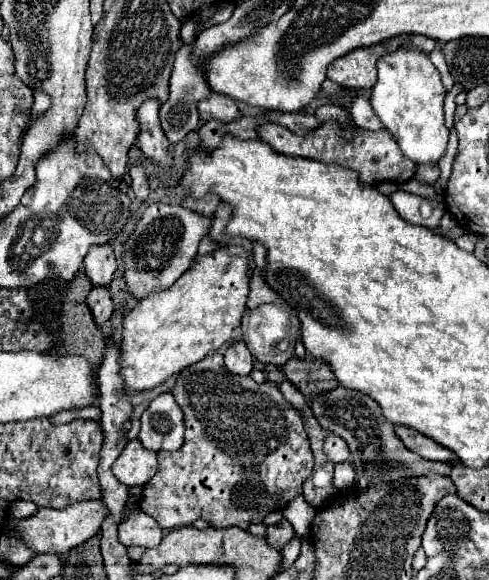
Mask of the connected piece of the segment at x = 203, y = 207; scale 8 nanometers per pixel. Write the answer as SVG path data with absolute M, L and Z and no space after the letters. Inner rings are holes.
M207 195L207 197L201 197L201 199L193 199L193 197L183 199L183 207L193 209L193 211L203 213L203 215L213 215L217 205L219 205L219 199L215 195Z

